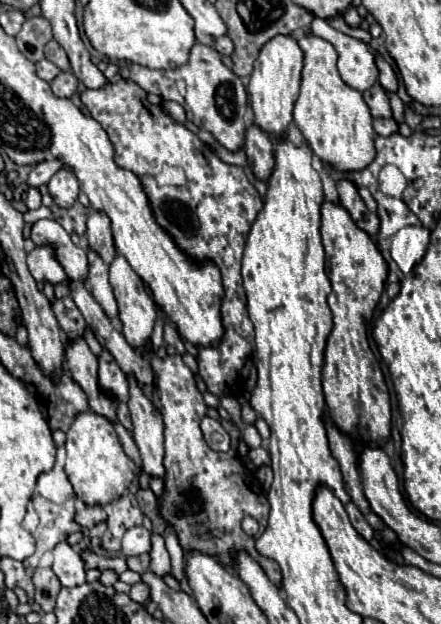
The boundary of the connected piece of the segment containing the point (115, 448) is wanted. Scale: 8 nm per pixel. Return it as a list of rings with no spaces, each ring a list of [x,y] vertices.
[[[92,411],[76,415],[76,421],[72,423],[70,431],[66,433],[66,475],[68,475],[68,481],[72,483],[78,499],[82,499],[86,505],[108,505],[108,503],[112,503],[124,491],[130,489],[130,485],[134,481],[134,469],[136,469],[134,461],[124,453],[116,431],[106,417],[100,417],[98,413],[92,413]]]

